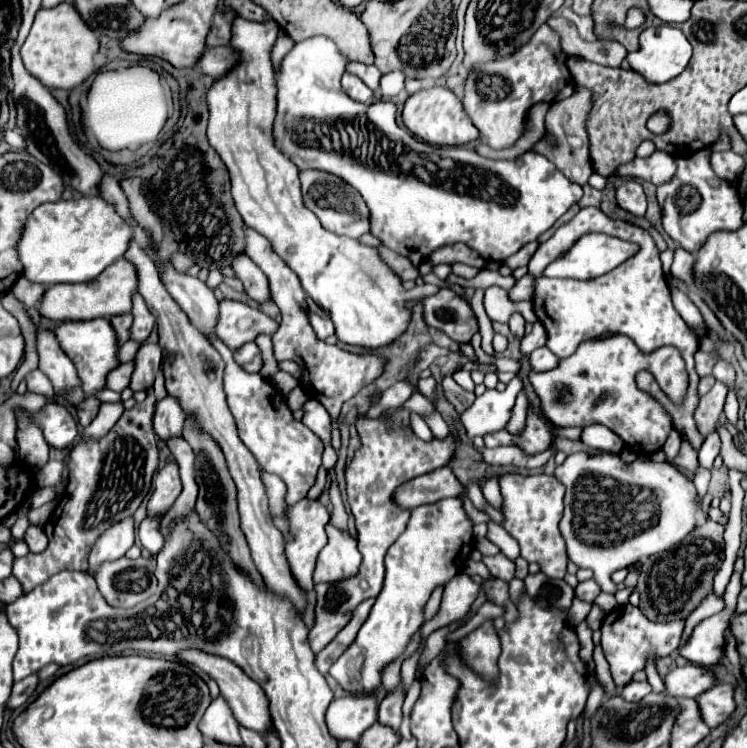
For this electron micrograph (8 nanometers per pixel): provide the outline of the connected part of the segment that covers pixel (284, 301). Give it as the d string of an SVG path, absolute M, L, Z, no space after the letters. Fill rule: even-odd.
M247 227L247 249L245 253L253 259L255 265L259 265L259 269L267 275L269 285L271 285L271 297L277 303L277 307L281 309L281 325L273 335L273 353L277 361L283 359L291 359L295 363L299 363L301 369L301 387L313 397L317 399L331 415L331 445L335 451L341 449L341 435L339 435L339 413L341 407L347 399L351 399L357 391L361 391L367 383L371 383L375 377L379 377L379 373L383 371L383 361L371 355L353 355L347 353L343 349L339 349L337 345L327 345L325 341L319 341L309 317L307 317L307 301L305 301L305 291L299 283L299 277L287 267L287 263L273 251L271 243L255 233L253 229Z

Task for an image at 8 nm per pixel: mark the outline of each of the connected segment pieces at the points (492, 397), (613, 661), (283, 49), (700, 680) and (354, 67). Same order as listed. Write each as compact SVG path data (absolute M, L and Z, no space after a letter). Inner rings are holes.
M515 377L507 383L507 389L503 393L491 389L477 397L475 403L461 415L461 423L467 431L467 437L475 439L477 435L487 435L491 431L505 429L511 419L511 409L519 391L521 379Z
M631 603L621 605L613 609L611 613L607 613L601 625L601 647L603 647L603 655L611 667L611 675L617 687L623 689L623 685L627 685L637 671L645 669L647 661L657 663L659 659L669 657L679 645L683 625L685 625L683 621L653 623L639 611L639 607Z
M281 35L281 37L275 41L275 45L271 47L271 63L273 63L275 73L279 73L279 69L281 69L281 61L283 61L283 57L289 53L289 49L291 49L293 45L295 45L295 41L293 41L291 37Z
M685 665L673 669L665 677L665 693L673 697L699 697L717 683L711 669L701 665Z
M349 63L347 71L355 73L357 77L361 77L365 81L365 85L373 91L379 89L379 81L381 81L381 71L375 65L363 65L363 63Z

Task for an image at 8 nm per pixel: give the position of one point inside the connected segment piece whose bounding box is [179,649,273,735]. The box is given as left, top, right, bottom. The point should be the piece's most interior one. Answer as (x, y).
(247, 701)

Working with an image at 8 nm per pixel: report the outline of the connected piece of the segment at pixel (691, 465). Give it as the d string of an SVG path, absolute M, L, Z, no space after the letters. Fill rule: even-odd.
M687 441L681 443L681 451L679 451L679 455L675 457L675 465L687 467L691 473L697 471L697 467L699 467L699 463L697 463L697 453L687 445Z

